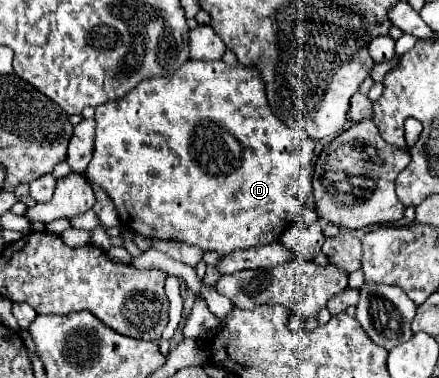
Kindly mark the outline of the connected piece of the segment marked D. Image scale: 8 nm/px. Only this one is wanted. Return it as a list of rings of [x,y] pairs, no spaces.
[[[186,61],[174,75],[170,77],[154,77],[142,81],[134,91],[126,97],[108,101],[106,105],[96,107],[96,143],[94,157],[86,169],[86,177],[102,187],[116,205],[120,223],[148,239],[174,239],[196,245],[204,251],[218,251],[220,255],[228,255],[236,249],[252,249],[260,245],[268,245],[280,239],[280,235],[296,221],[302,205],[308,201],[312,193],[312,167],[314,167],[314,141],[306,137],[306,131],[292,129],[274,117],[268,99],[266,85],[262,85],[262,73],[258,73],[256,65],[224,65],[224,61]]]

